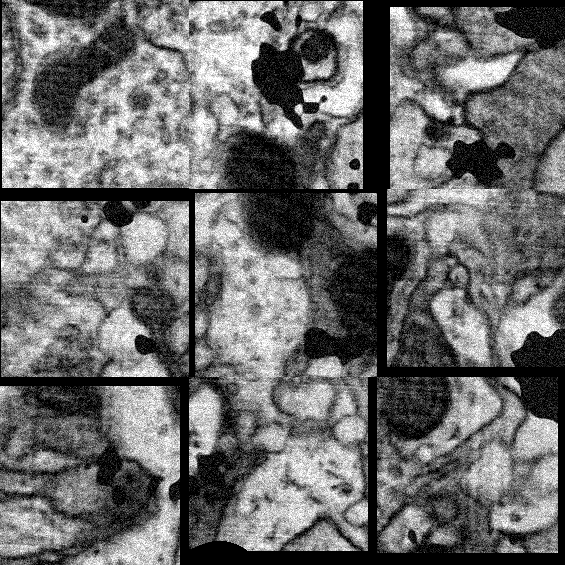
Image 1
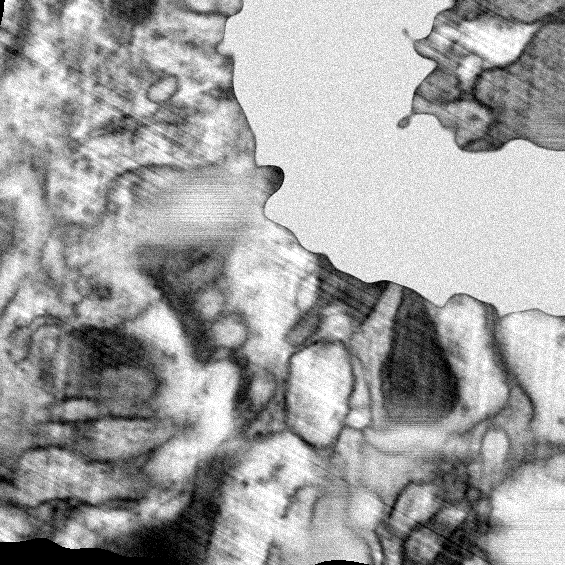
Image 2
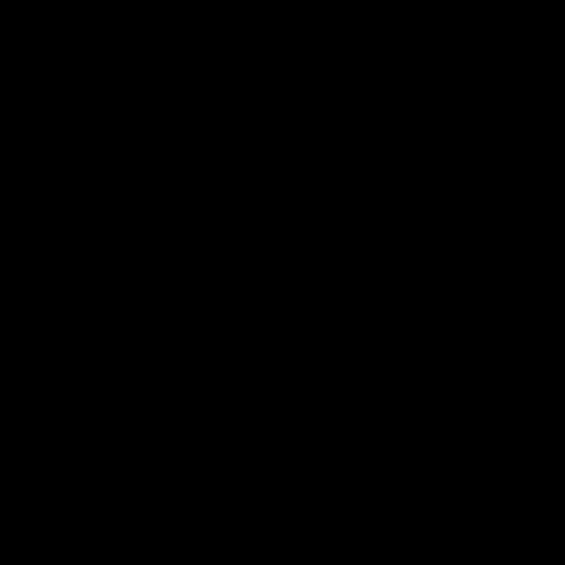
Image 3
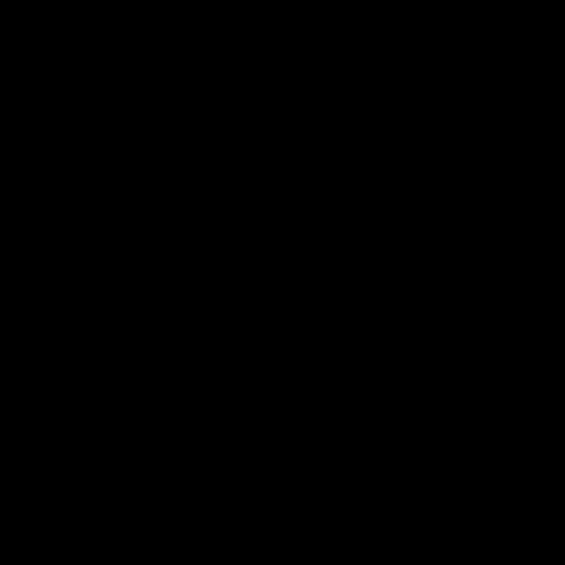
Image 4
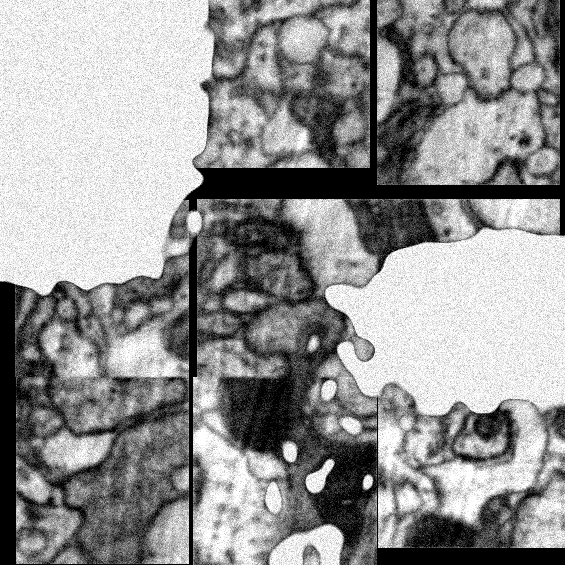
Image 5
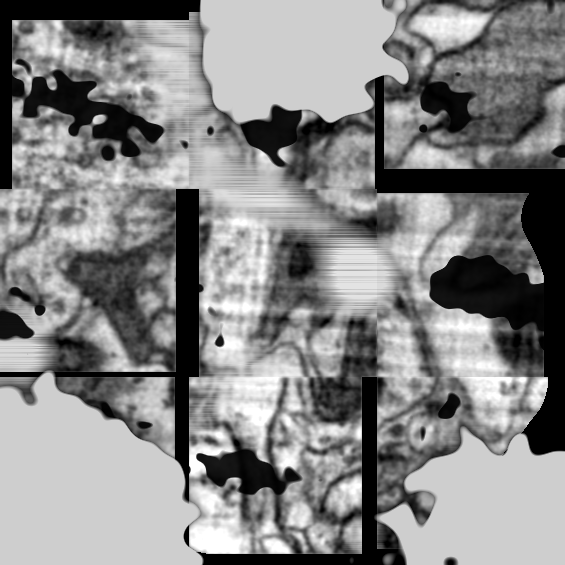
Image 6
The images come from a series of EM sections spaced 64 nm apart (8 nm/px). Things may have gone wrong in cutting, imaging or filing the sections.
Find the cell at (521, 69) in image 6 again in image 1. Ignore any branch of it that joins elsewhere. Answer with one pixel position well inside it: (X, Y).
(517, 121)

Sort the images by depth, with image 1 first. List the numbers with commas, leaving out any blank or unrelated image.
1, 5, 2, 6

